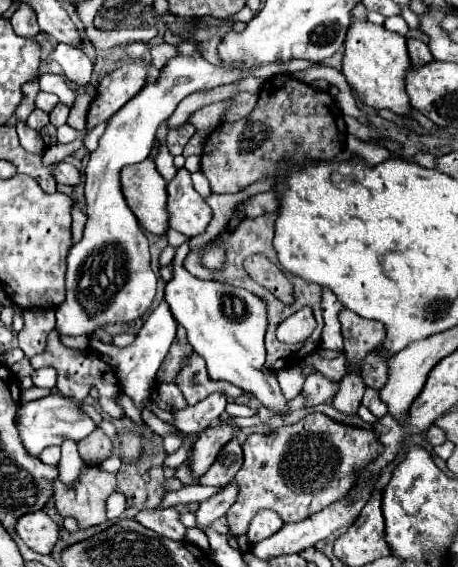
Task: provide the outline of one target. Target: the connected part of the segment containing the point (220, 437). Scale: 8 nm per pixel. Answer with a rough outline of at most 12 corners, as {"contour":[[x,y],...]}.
{"contour":[[221,420],[201,432],[189,470],[201,478],[237,428]]}

